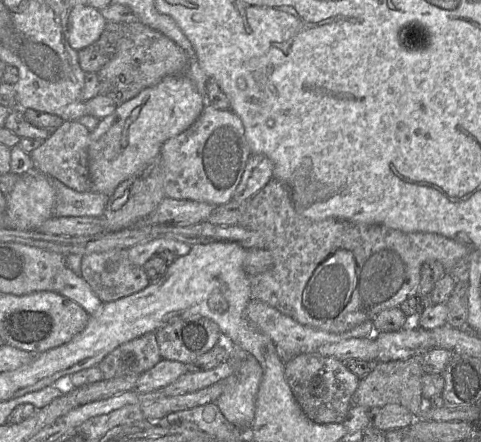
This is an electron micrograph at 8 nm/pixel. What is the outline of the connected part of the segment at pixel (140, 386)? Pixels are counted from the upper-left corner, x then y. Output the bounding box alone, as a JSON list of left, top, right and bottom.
[134,359,187,393]

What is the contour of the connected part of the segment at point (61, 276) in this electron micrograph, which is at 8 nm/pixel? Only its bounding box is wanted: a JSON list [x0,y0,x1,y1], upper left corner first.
[54,266,103,315]

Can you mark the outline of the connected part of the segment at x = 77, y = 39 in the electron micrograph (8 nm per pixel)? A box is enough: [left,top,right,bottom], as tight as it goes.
[67,3,107,51]

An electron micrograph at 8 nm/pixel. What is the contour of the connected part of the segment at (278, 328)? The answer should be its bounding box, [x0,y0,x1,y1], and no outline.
[245,299,373,361]

